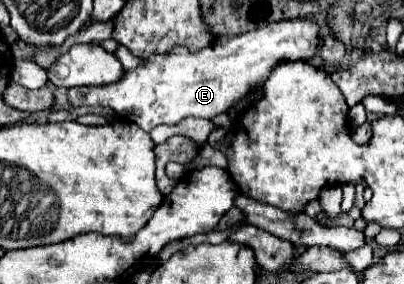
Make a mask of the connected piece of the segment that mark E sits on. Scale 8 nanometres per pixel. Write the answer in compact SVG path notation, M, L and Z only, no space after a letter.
M282 20L272 22L264 28L256 28L252 32L244 32L238 36L224 36L216 42L212 42L208 48L202 48L198 52L186 52L184 46L176 46L168 50L166 54L150 54L142 58L142 64L132 70L124 70L124 76L118 82L104 84L104 86L76 86L68 90L68 102L70 106L108 106L116 114L128 118L130 122L138 124L146 132L150 132L154 126L160 124L176 124L186 116L196 118L214 118L218 114L228 112L236 100L244 98L250 88L262 86L272 72L274 66L278 66L282 60L306 60L318 52L318 26L310 20Z

